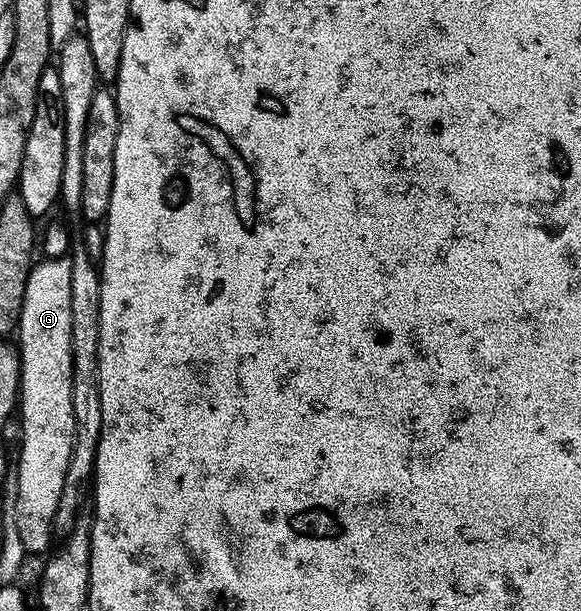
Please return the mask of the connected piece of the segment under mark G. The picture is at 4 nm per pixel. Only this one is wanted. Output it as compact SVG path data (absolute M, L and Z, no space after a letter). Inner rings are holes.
M69 257L46 258L39 261L30 270L24 292L24 308L18 321L16 331L16 349L22 359L22 388L20 391L20 418L22 414L22 451L16 454L16 478L18 474L18 511L16 512L16 528L20 528L20 544L24 544L27 555L45 555L51 549L50 537L55 537L54 517L60 504L60 492L64 488L64 476L68 472L68 464L74 447L74 417L72 416L72 264Z

